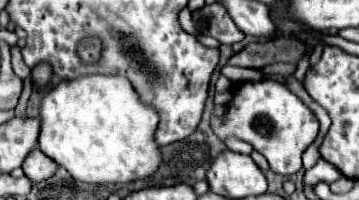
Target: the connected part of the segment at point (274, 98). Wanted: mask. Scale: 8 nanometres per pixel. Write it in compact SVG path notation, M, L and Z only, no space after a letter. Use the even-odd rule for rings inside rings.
M250 81L240 87L232 87L234 99L226 107L226 121L220 123L212 117L212 129L220 139L238 137L248 141L254 151L262 153L272 171L280 175L292 175L302 169L302 153L318 135L316 115L284 85L274 81Z

